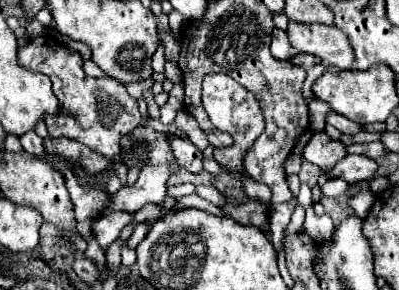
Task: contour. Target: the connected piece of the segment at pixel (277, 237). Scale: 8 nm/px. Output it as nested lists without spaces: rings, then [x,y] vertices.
[[[293,197],[289,203],[271,205],[271,213],[269,213],[269,219],[271,219],[271,243],[273,243],[277,253],[283,249],[285,229],[287,229],[289,221],[291,221],[291,213],[295,209],[295,203],[297,203],[297,199]]]

